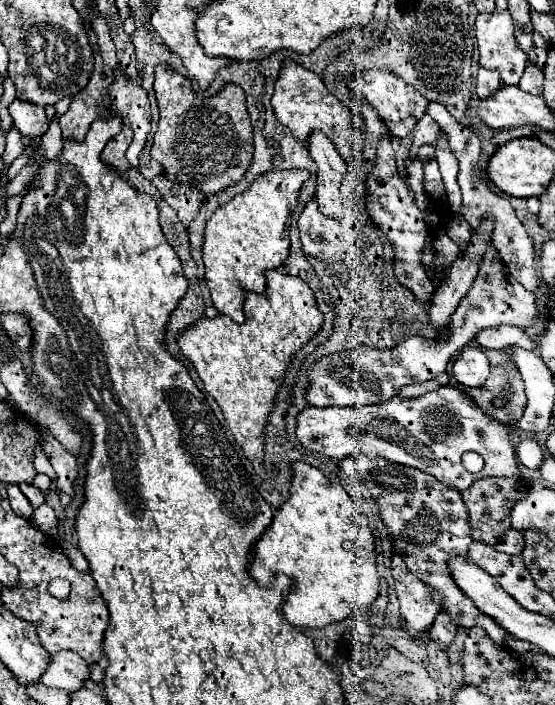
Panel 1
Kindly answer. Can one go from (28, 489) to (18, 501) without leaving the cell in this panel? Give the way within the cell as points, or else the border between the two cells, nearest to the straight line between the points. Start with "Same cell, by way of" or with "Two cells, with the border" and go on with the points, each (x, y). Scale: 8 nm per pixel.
Two cells, with the border (19, 485), (20, 490), (26, 495), (26, 498), (28, 498), (28, 500), (30, 501), (30, 504), (32, 505), (33, 509)

